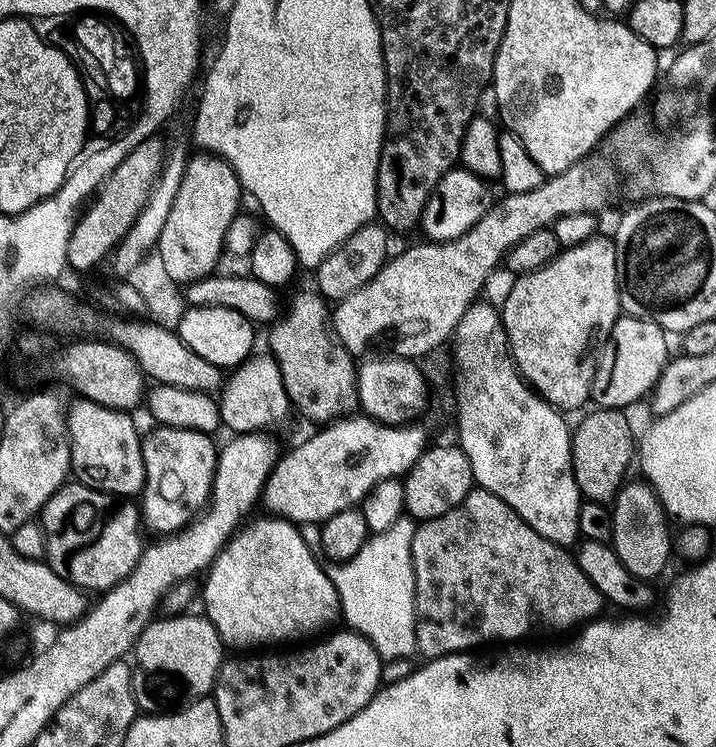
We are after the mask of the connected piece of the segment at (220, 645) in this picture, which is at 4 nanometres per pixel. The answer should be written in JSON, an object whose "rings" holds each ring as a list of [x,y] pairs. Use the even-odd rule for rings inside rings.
{"rings":[[[172,614],[168,620],[153,619],[136,639],[134,668],[150,679],[156,680],[160,688],[169,688],[176,696],[204,698],[215,689],[220,665],[226,659],[226,645],[216,627],[208,621],[207,615],[188,616]]]}

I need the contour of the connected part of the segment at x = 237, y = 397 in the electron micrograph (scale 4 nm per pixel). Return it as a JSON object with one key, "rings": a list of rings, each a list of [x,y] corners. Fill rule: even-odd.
{"rings":[[[264,354],[264,356],[253,355],[239,365],[227,377],[226,383],[219,393],[218,403],[220,406],[220,423],[225,429],[229,428],[229,433],[232,434],[272,430],[275,424],[280,424],[287,418],[288,410],[290,411],[290,401],[286,390],[283,388],[282,374],[279,372],[276,361],[268,354]]]}

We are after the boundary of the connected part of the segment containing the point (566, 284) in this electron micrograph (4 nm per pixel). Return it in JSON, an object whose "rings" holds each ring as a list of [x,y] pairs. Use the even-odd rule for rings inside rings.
{"rings":[[[603,234],[591,236],[578,246],[557,251],[549,264],[517,275],[515,279],[500,308],[500,317],[504,319],[508,349],[512,351],[517,370],[528,387],[553,408],[565,410],[580,408],[584,403],[587,405],[596,366],[600,362],[600,351],[612,333],[614,322],[622,315],[615,243]]]}

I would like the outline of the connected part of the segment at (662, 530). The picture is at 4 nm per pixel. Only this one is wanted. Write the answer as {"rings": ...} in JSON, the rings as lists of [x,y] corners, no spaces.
{"rings":[[[647,482],[640,484],[625,483],[616,494],[616,499],[610,504],[612,510],[612,548],[622,558],[622,566],[630,570],[638,578],[652,582],[655,576],[660,576],[664,572],[664,567],[668,564],[668,559],[674,556],[674,532],[668,529],[670,525],[669,517],[666,515],[664,506],[659,500],[658,494]]]}

